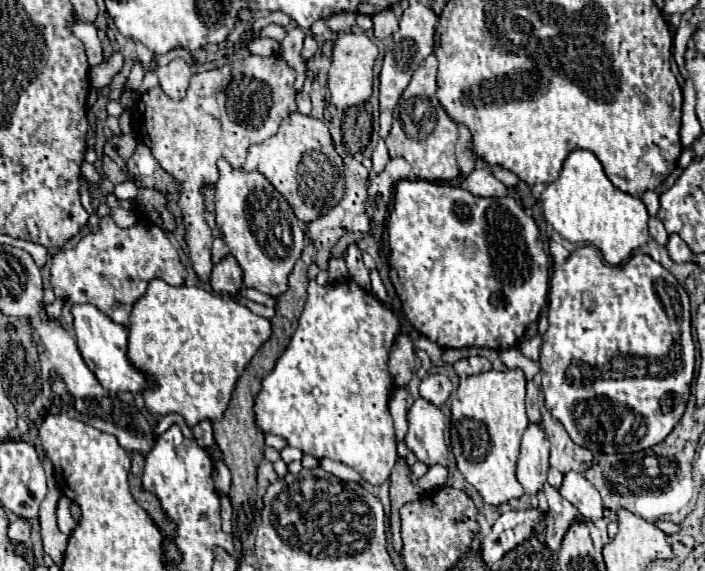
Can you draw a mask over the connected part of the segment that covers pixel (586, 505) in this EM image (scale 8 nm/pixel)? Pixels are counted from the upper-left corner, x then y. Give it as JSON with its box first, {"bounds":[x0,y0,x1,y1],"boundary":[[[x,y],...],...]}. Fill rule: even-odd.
{"bounds":[560,471,602,521],"boundary":[[[568,471],[564,475],[564,481],[560,485],[560,495],[570,501],[580,515],[584,515],[590,521],[598,521],[602,519],[602,499],[600,493],[596,491],[596,487],[582,475],[576,471]]]}

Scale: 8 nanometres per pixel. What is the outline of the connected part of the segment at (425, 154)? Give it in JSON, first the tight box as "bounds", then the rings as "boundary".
{"bounds":[386,55,460,181],"boundary":[[[430,55],[422,67],[412,75],[402,99],[398,101],[392,131],[386,139],[386,147],[392,159],[402,157],[412,165],[412,171],[420,179],[428,181],[452,181],[460,175],[456,165],[456,141],[458,127],[442,111],[442,105],[436,99],[436,69],[438,61]]]}

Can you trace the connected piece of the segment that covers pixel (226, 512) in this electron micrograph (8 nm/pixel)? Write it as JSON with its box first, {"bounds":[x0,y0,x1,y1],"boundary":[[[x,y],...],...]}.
{"bounds":[220,495,232,533],"boundary":[[[224,495],[224,497],[220,497],[220,503],[222,503],[222,531],[232,533],[232,505],[230,505],[230,499]]]}

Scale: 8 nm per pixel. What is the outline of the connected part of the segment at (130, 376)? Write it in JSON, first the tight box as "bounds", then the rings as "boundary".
{"bounds":[72,305,148,395],"boundary":[[[74,305],[72,317],[74,317],[72,327],[74,327],[78,351],[102,387],[106,387],[108,391],[130,391],[134,395],[148,387],[146,375],[142,375],[138,369],[134,369],[126,357],[128,333],[126,333],[124,325],[114,323],[108,315],[104,315],[102,311],[98,311],[92,305]]]}

